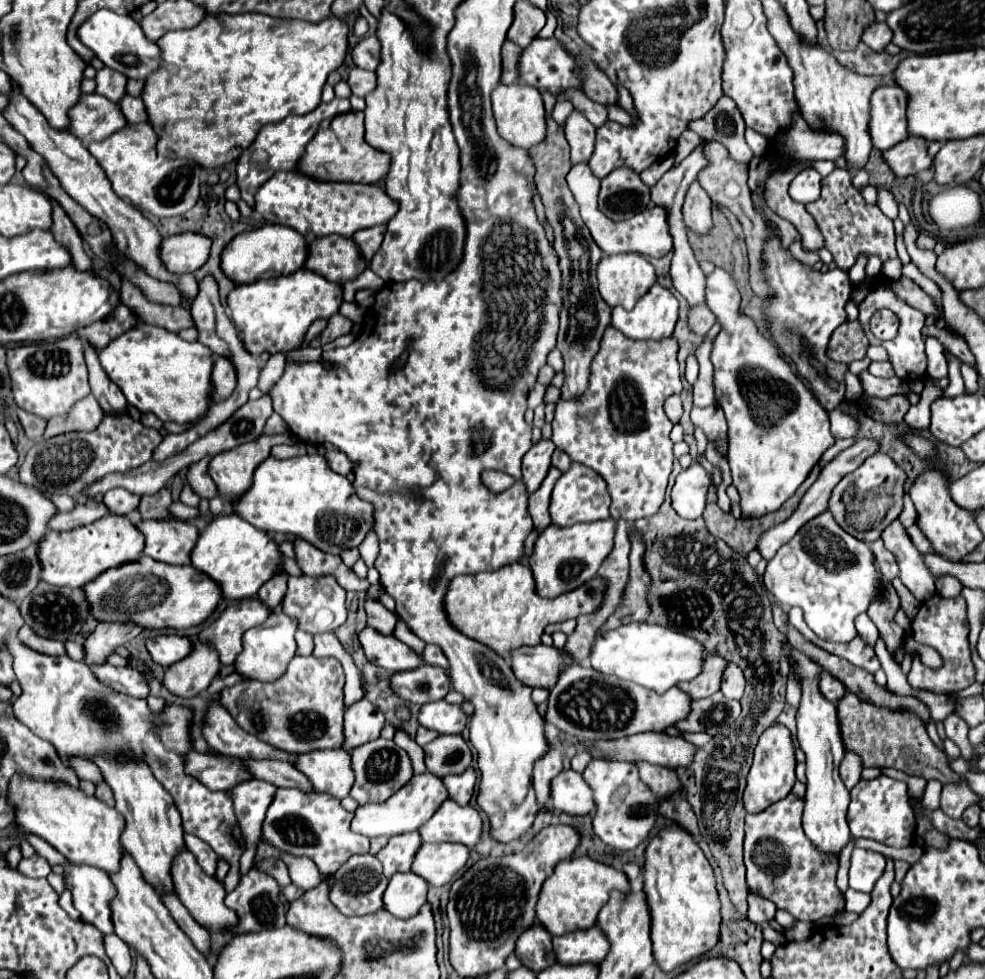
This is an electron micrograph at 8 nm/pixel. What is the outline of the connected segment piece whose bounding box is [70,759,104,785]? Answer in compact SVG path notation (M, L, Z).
M72 759L70 765L72 765L72 769L78 773L78 777L80 777L82 781L90 781L90 783L94 783L94 785L104 781L100 769L98 769L94 763L88 763L88 761L84 761L84 759Z

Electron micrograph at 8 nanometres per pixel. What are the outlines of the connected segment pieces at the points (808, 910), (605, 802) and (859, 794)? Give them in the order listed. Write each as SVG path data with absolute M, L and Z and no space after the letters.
M790 793L776 801L766 811L746 815L744 865L748 869L746 881L752 893L770 899L776 909L792 913L798 921L816 923L826 915L836 915L844 909L844 895L836 887L838 857L824 853L812 845L802 829L804 799Z
M592 759L584 769L584 779L594 791L596 811L592 813L594 833L612 849L634 849L642 843L654 827L656 821L656 797L644 785L636 773L636 767L628 761L612 761L612 759Z
M880 775L872 781L860 779L858 785L850 791L850 795L852 795L852 801L848 807L848 825L854 837L874 839L890 847L906 847L912 843L914 829L916 829L916 817L908 805L908 793L906 793L904 781L896 781L886 775Z

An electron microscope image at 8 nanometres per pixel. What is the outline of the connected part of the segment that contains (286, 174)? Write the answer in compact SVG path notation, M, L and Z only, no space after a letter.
M280 171L258 189L254 209L266 221L292 227L306 237L324 237L330 233L352 237L358 229L388 223L398 213L398 201L388 197L378 185L322 183L296 171Z

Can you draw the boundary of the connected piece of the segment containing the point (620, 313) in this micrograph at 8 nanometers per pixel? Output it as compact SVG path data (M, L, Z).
M654 285L632 311L612 309L612 327L630 339L666 339L678 319L678 301L662 285Z

